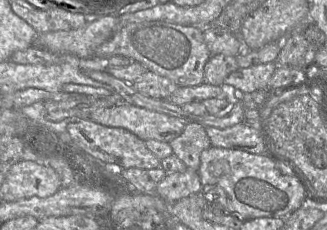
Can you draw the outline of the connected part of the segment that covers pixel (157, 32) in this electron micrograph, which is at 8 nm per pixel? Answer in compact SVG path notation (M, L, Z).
M144 21L129 23L118 29L95 50L94 56L109 58L114 55L130 57L147 70L170 79L179 87L189 87L204 82L204 66L210 58L210 51L202 27L167 21Z

